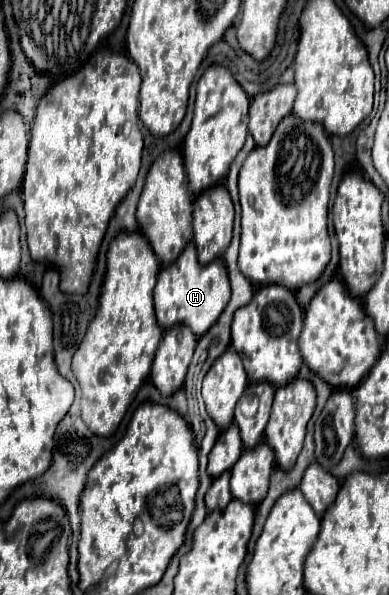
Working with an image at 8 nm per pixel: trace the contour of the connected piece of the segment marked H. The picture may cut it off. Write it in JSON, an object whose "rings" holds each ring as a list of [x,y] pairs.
{"rings":[[[189,244],[181,258],[173,262],[173,266],[161,268],[157,286],[155,286],[155,318],[161,328],[169,328],[175,324],[185,324],[193,330],[197,338],[201,338],[221,316],[229,302],[229,276],[223,260],[213,260],[209,266],[201,266],[197,262],[195,246]]]}

